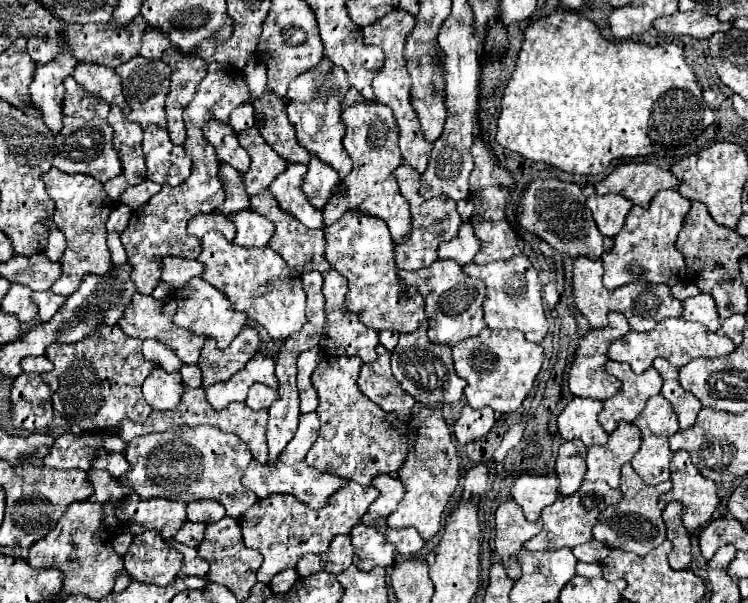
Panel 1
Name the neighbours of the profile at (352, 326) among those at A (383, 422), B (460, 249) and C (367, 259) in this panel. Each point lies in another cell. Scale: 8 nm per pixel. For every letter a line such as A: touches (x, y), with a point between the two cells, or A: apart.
A: touches (346, 355)
B: apart
C: touches (346, 300)

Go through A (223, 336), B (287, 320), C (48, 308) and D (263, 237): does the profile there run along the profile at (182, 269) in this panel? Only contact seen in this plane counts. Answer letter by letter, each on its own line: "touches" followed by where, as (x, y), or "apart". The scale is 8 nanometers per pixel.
A: touches (187, 283)
B: touches (202, 265)
C: apart
D: apart

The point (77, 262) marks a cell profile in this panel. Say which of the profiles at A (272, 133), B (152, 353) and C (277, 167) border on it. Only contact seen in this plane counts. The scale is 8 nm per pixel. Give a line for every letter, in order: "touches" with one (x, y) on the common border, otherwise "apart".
A: apart
B: apart
C: apart

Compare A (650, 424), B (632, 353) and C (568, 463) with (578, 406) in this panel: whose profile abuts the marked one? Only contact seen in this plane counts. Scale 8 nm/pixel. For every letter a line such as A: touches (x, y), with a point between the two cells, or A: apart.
A: apart
B: apart
C: touches (577, 439)

